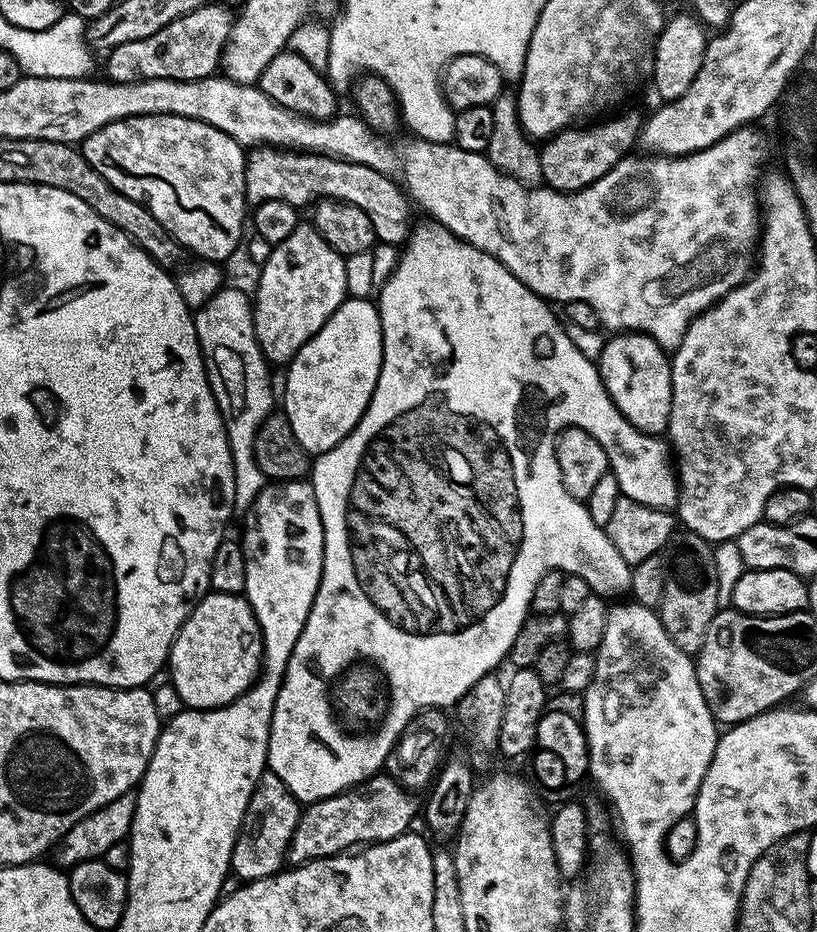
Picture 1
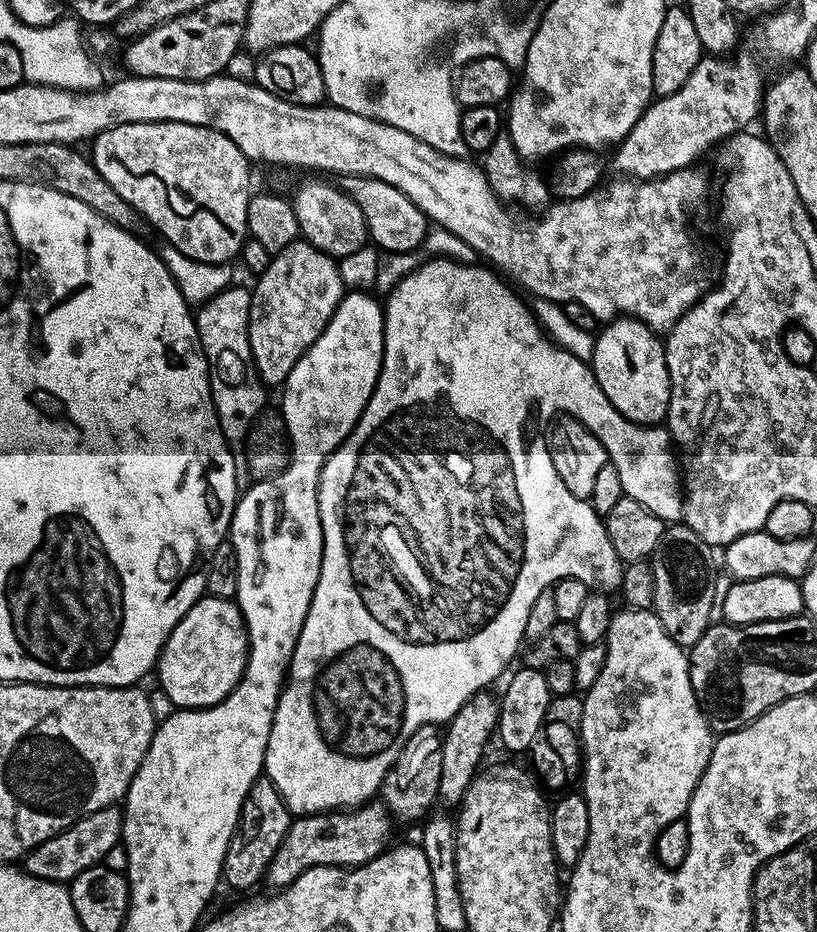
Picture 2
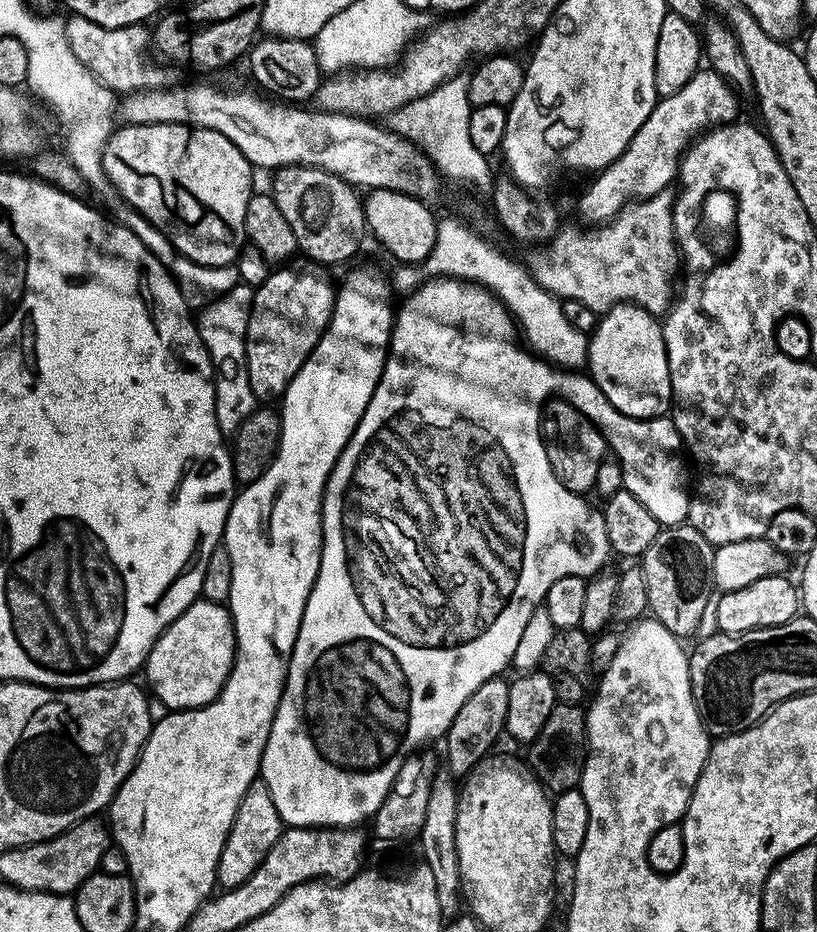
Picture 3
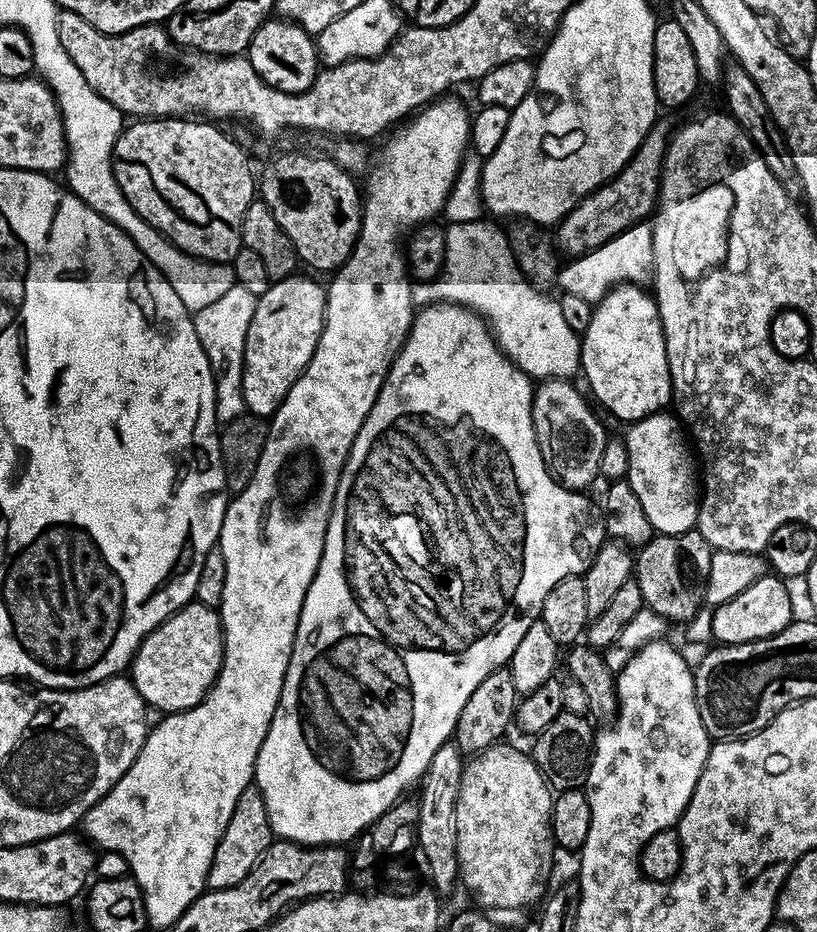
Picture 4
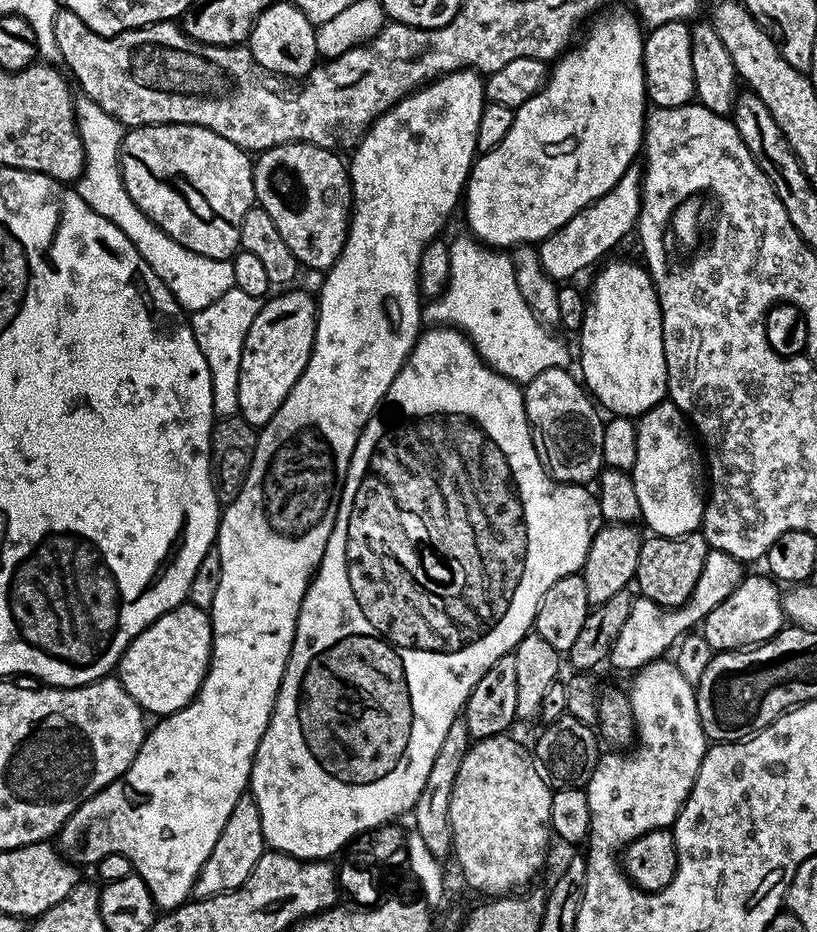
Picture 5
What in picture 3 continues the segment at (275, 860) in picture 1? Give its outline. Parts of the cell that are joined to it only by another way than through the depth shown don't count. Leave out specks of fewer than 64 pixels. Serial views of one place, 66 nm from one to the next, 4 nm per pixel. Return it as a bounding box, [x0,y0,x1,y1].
[216,778,285,889]

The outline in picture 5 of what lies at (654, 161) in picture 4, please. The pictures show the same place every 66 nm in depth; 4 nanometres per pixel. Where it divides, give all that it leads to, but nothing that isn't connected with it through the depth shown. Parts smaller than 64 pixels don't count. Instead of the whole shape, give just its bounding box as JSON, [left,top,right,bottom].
[538,166,641,281]

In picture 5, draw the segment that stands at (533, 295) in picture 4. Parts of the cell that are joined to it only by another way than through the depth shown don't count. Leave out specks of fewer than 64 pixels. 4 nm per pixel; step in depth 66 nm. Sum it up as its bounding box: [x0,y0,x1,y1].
[423,234,568,385]

